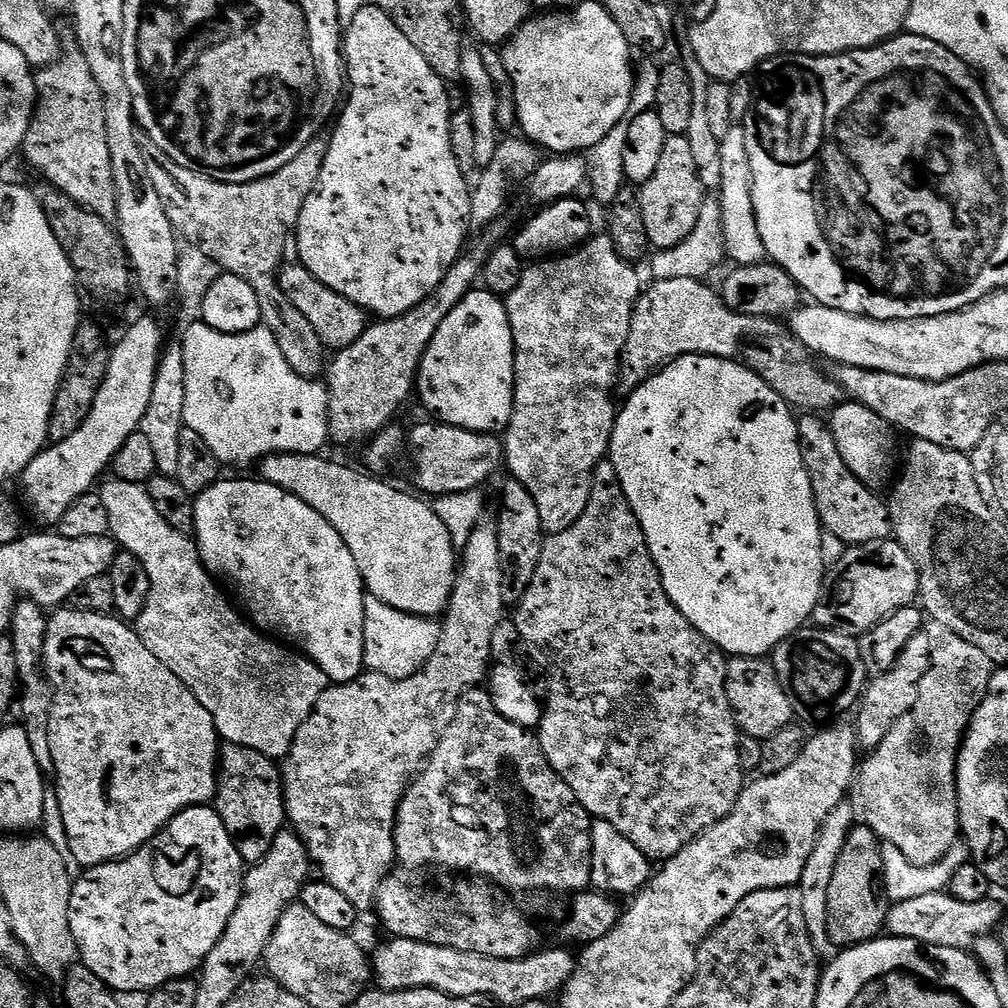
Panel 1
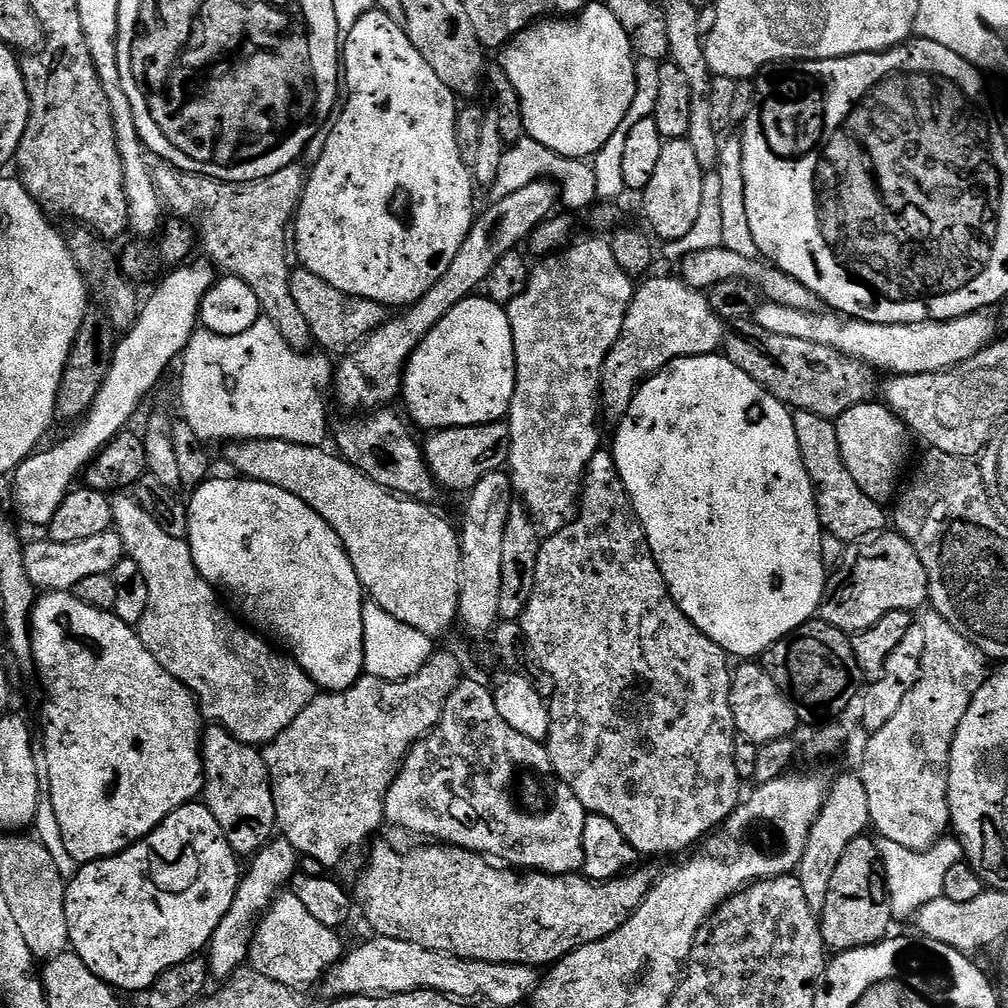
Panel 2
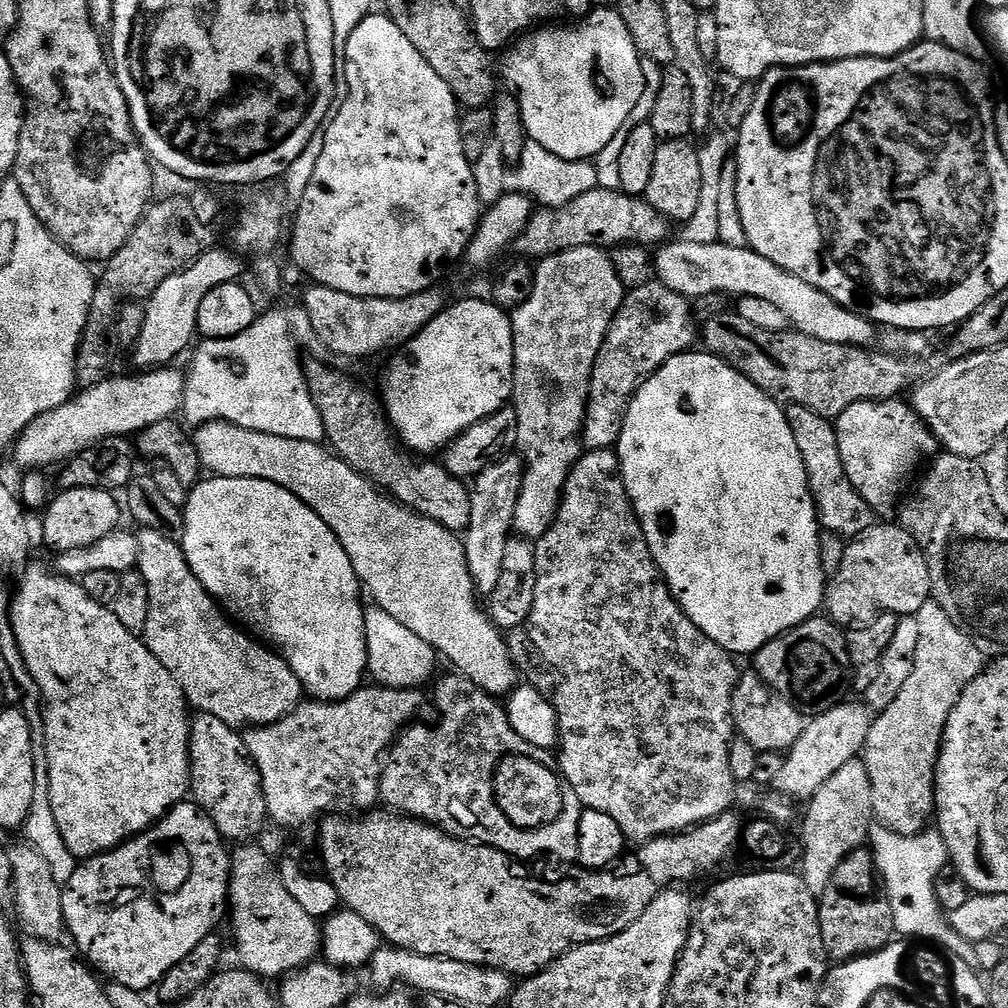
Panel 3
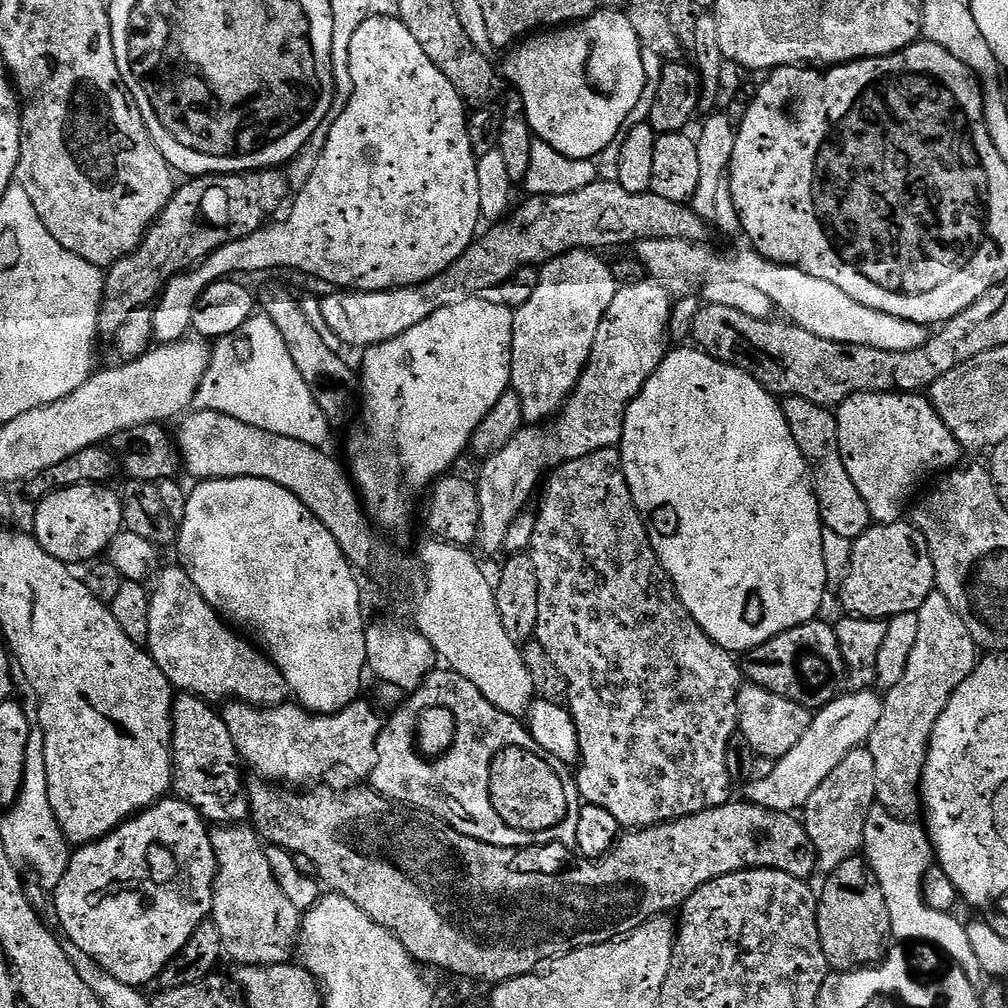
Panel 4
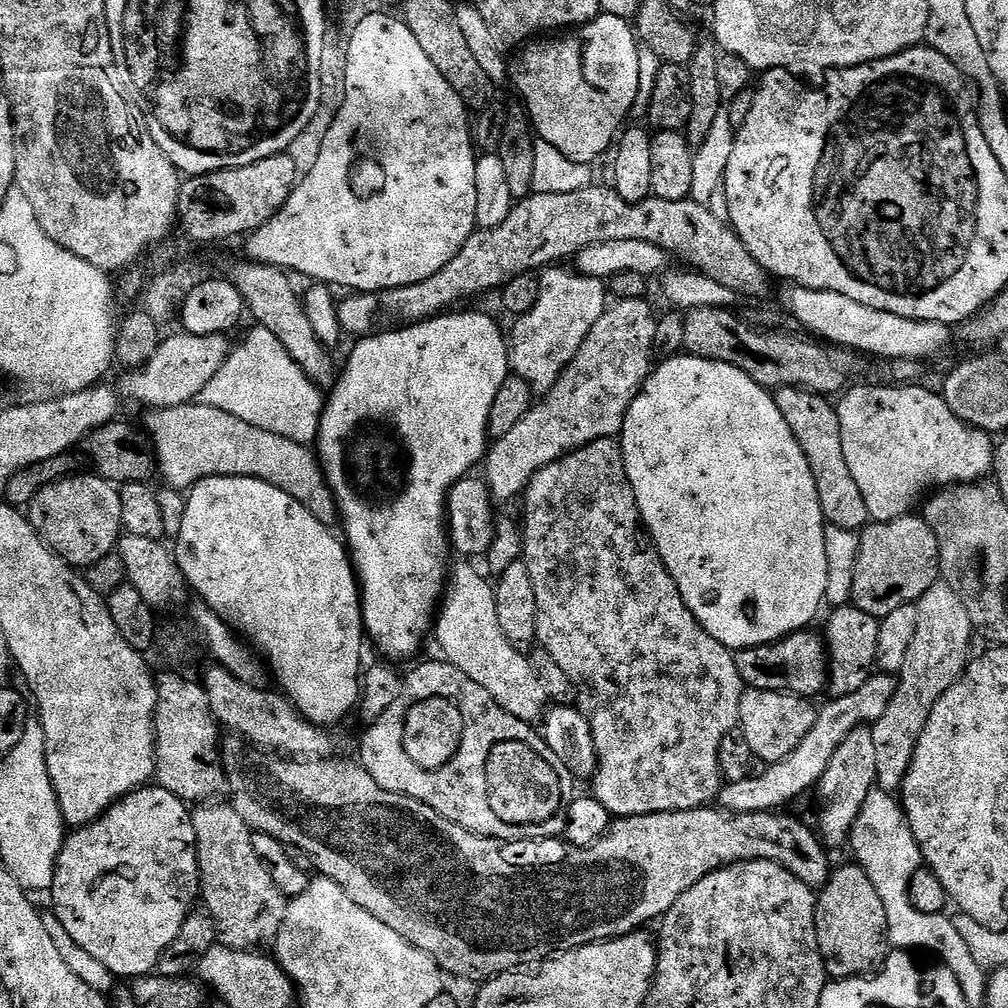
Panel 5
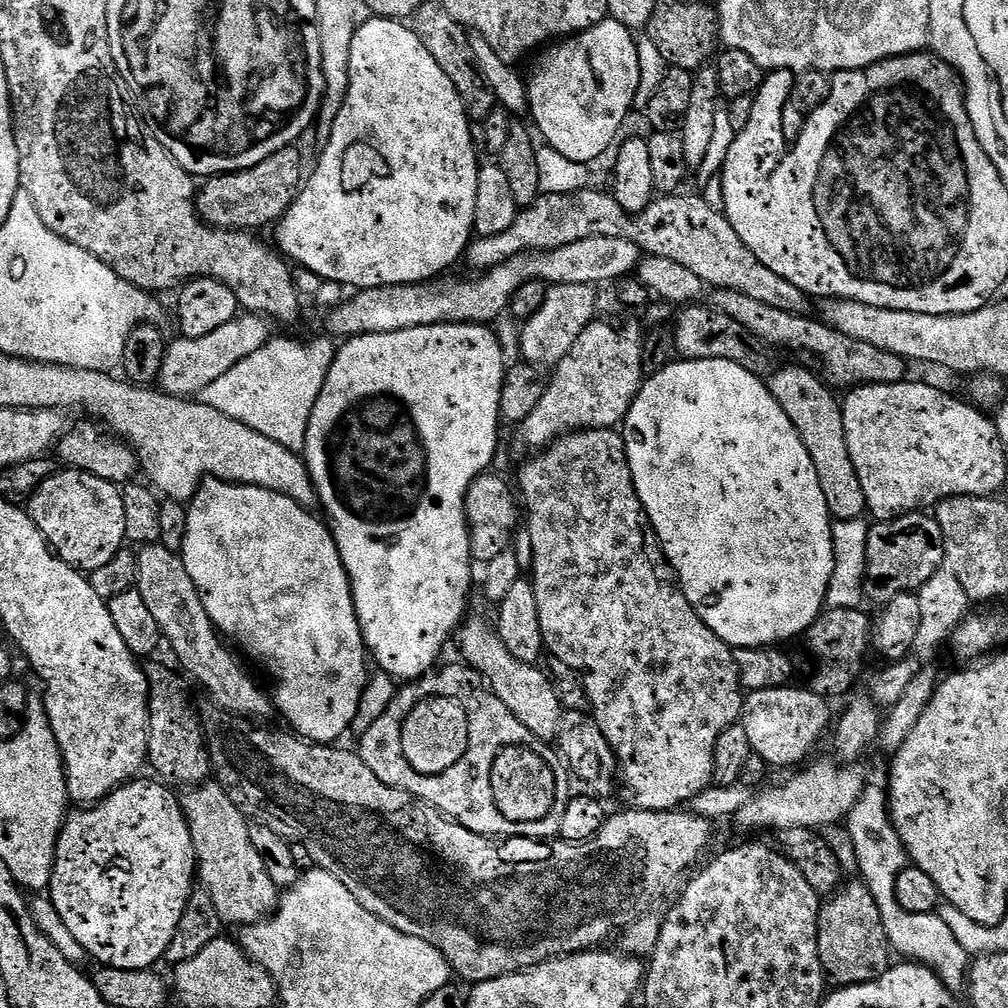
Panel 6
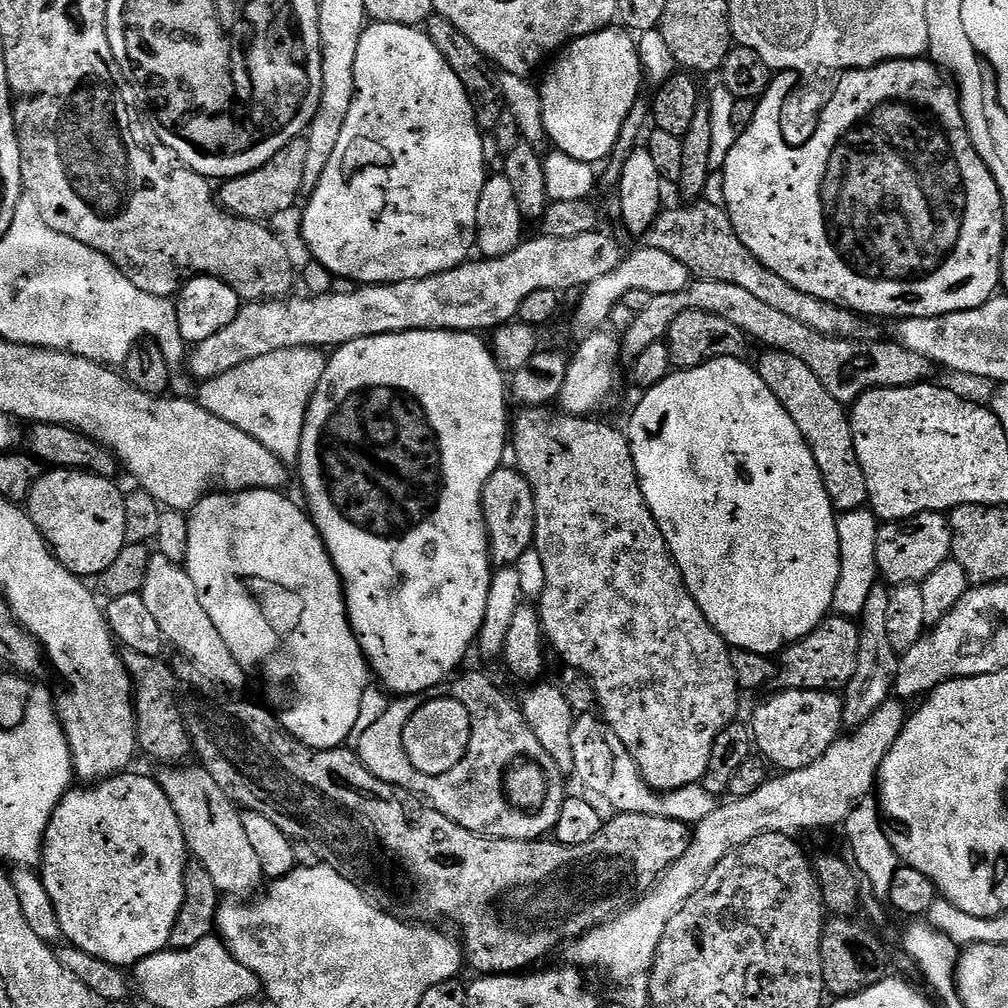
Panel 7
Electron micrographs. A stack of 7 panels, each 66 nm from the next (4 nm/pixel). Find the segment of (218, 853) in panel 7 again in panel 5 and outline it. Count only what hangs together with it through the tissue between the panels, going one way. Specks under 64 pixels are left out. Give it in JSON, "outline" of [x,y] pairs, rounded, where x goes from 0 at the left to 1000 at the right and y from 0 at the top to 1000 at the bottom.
{"outline":[[[210,796],[198,800],[190,806],[192,825],[194,827],[194,850],[198,855],[198,889],[201,900],[214,912],[214,932],[223,940],[232,942],[257,941],[257,937],[273,934],[280,923],[282,912],[286,906],[287,890],[282,889],[272,879],[264,859],[260,859],[260,851],[252,847],[251,824],[246,820],[234,803],[225,797]]]}

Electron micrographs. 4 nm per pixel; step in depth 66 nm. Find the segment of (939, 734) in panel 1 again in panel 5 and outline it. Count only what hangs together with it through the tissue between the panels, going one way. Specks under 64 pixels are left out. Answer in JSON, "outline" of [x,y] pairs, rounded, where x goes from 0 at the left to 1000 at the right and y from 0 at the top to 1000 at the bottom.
{"outline":[[[931,577],[915,589],[915,593],[910,595],[911,605],[911,626],[907,628],[907,637],[903,637],[903,646],[899,649],[899,661],[892,667],[889,676],[889,688],[879,700],[879,708],[871,712],[869,717],[864,719],[867,728],[867,741],[871,747],[871,764],[869,765],[869,776],[877,785],[886,788],[892,787],[897,781],[897,773],[901,767],[903,756],[907,752],[907,744],[911,740],[911,732],[915,724],[919,724],[919,716],[923,712],[923,704],[927,704],[927,696],[950,677],[950,673],[955,669],[962,658],[960,646],[964,643],[964,631],[966,624],[962,617],[962,609],[958,609],[958,601],[954,601],[954,593],[946,589],[946,585],[941,579]]]}

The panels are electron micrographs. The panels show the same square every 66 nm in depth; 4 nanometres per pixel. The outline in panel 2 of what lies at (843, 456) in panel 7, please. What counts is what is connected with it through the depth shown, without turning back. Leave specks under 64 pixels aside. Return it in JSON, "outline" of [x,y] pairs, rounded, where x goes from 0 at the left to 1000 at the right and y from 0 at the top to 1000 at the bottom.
{"outline":[[[793,407],[786,409],[786,418],[788,431],[792,434],[792,446],[796,450],[800,470],[804,470],[804,478],[810,491],[813,523],[818,528],[827,530],[827,534],[835,534],[839,538],[859,534],[859,530],[878,527],[883,520],[882,509],[880,512],[877,509],[878,501],[872,496],[863,494],[863,490],[858,490],[855,482],[851,482],[851,478],[843,474],[839,458],[835,458],[835,446],[831,442],[828,420],[812,411]]]}

